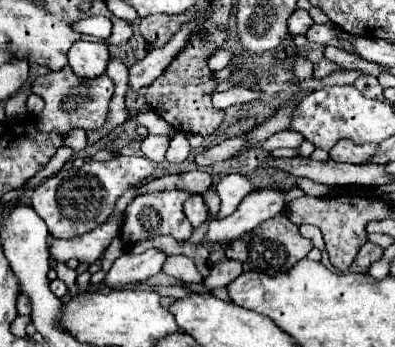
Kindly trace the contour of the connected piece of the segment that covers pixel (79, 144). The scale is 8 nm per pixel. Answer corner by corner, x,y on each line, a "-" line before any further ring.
74,129
64,137
64,145
72,151
82,151
86,147
86,133
82,129

